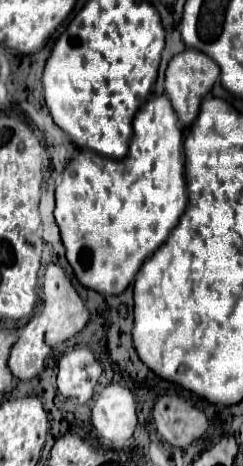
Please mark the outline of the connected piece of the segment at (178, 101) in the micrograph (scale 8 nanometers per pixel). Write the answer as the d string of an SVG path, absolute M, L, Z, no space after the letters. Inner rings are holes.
M187 48L181 54L171 58L171 62L167 66L167 72L165 72L165 92L167 92L167 96L173 104L173 110L179 116L181 126L187 128L187 126L193 124L193 120L197 118L201 100L211 90L217 76L219 76L219 66L215 62L211 62L211 58L207 54L197 52L193 48Z

